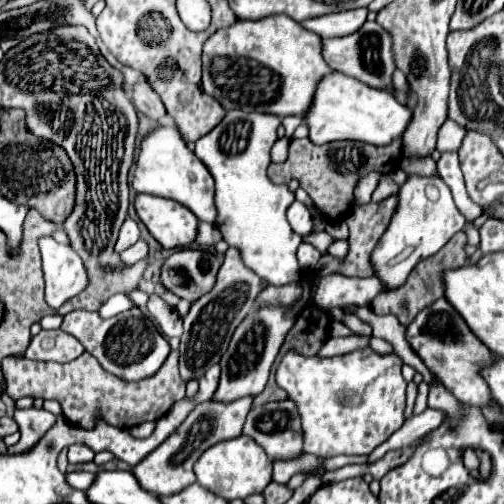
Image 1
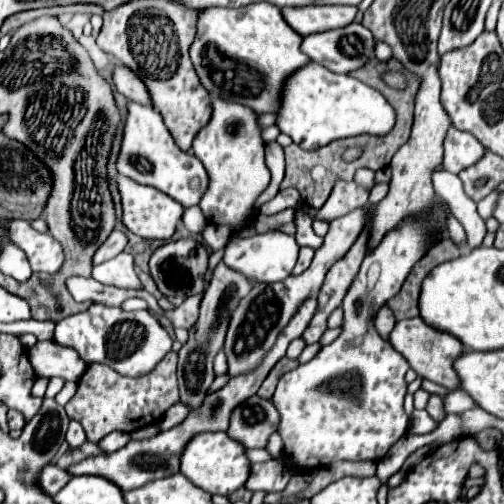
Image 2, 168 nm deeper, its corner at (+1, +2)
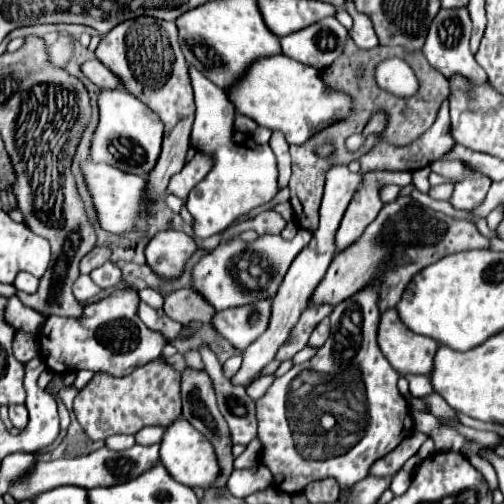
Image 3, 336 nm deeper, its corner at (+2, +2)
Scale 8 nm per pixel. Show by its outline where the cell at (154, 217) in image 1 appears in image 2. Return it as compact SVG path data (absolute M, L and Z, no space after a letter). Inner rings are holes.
M118 176L118 190L122 196L122 208L124 208L122 222L130 232L134 232L146 240L168 240L168 238L172 238L172 234L176 232L176 226L184 214L184 208L176 200L158 192L156 188L142 186L142 184L126 178L126 176Z

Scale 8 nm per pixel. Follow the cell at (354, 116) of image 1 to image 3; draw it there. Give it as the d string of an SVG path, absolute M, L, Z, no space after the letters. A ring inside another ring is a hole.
M283 54L253 62L253 66L245 70L245 78L241 78L241 82L225 94L239 114L269 130L281 130L289 144L303 144L321 128L351 114L351 98L347 94L327 90L319 70L295 62Z

